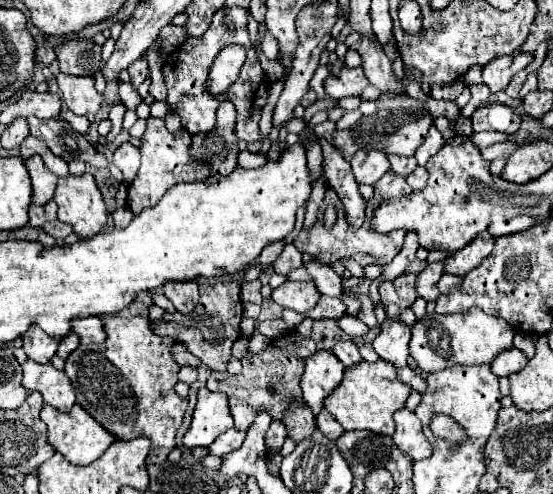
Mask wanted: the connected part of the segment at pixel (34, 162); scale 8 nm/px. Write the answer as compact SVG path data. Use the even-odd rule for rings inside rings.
M32 155L30 159L26 159L26 167L28 167L30 179L32 179L32 189L34 189L32 203L46 205L46 201L54 197L58 177L44 167L40 155Z

